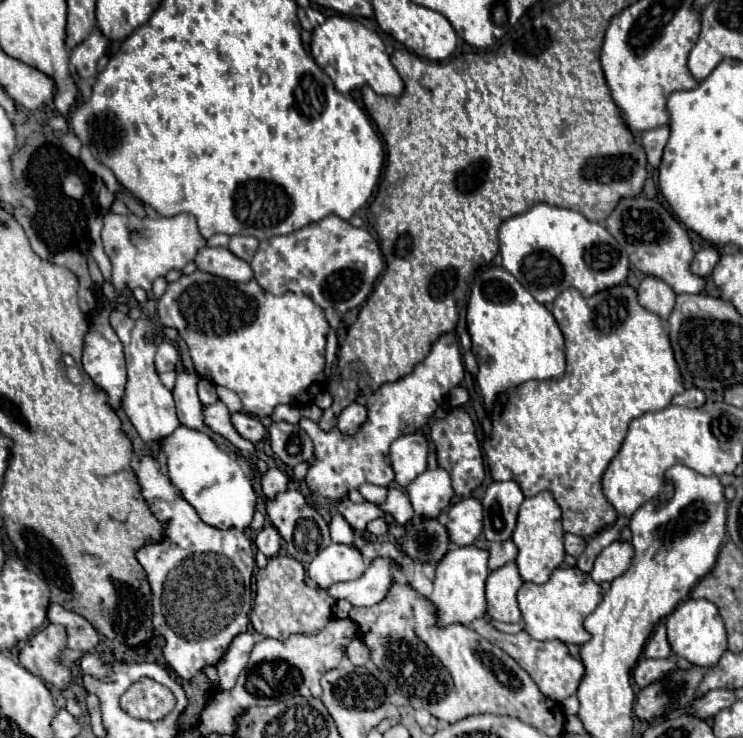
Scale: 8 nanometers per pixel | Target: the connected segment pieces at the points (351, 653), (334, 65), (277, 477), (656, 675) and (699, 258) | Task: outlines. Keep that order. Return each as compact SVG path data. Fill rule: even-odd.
M353 639L347 647L347 657L353 665L361 667L361 665L367 665L371 659L369 659L369 651L367 651L367 645L361 641L361 639Z
M333 15L323 25L315 27L311 37L311 55L315 63L333 79L339 93L349 93L361 89L363 85L369 85L379 95L399 97L403 93L403 79L391 65L383 41L373 29L363 27L355 18Z
M271 467L269 473L261 477L261 489L263 489L265 497L273 497L275 493L285 491L287 483L289 483L289 477L283 471L279 471L277 467Z
M641 659L633 669L633 679L639 687L649 687L663 679L663 675L671 675L675 667L677 665L671 659Z
M707 247L707 249L701 249L695 259L691 261L691 273L693 275L699 275L699 277L705 277L713 271L715 263L719 261L719 253L715 247Z

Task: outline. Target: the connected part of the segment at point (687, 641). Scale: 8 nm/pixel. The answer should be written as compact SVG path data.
M687 599L667 617L667 637L671 651L693 665L711 667L727 651L727 631L717 607L707 599Z

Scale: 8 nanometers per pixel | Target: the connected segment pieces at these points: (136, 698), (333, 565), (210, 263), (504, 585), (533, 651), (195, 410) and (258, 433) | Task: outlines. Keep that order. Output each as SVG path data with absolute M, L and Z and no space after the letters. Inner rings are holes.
M141 679L133 683L121 697L121 709L137 719L157 721L163 719L175 707L173 693L155 683L153 679Z
M331 543L307 565L309 579L321 589L327 589L341 581L359 579L363 571L365 563L361 553L355 547L337 543Z
M203 247L203 249L199 249L199 253L195 257L195 265L199 271L205 271L211 275L229 279L229 281L237 281L237 283L245 283L253 277L249 263L235 257L225 247Z
M507 563L487 577L487 615L503 621L503 623L519 623L519 607L517 607L517 591L523 585L523 579L515 567L515 563Z
M483 617L475 619L475 623L471 623L471 629L475 629L481 637L491 641L499 649L503 649L509 657L513 657L531 675L531 679L537 683L541 693L547 695L549 699L561 703L563 699L575 695L577 685L583 679L585 669L583 669L583 663L579 659L573 659L569 655L565 643L561 643L561 641L537 641L531 635L527 635L527 631L519 631L517 635L507 635L507 633L501 633L495 627L491 627L487 623L487 619L483 619Z
M179 371L173 397L175 397L177 417L181 425L193 431L205 431L207 427L203 423L203 405L197 397L197 375Z
M241 411L231 413L231 423L239 431L239 435L243 439L249 439L251 443L259 443L265 437L263 423L253 415L247 415L247 413L241 413Z

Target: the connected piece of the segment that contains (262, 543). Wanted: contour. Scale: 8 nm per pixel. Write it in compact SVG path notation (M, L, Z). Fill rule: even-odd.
M271 525L271 527L265 527L263 531L257 533L255 537L255 545L257 549L265 555L265 557L275 557L279 553L279 541L281 541L281 535L277 533L277 529Z

